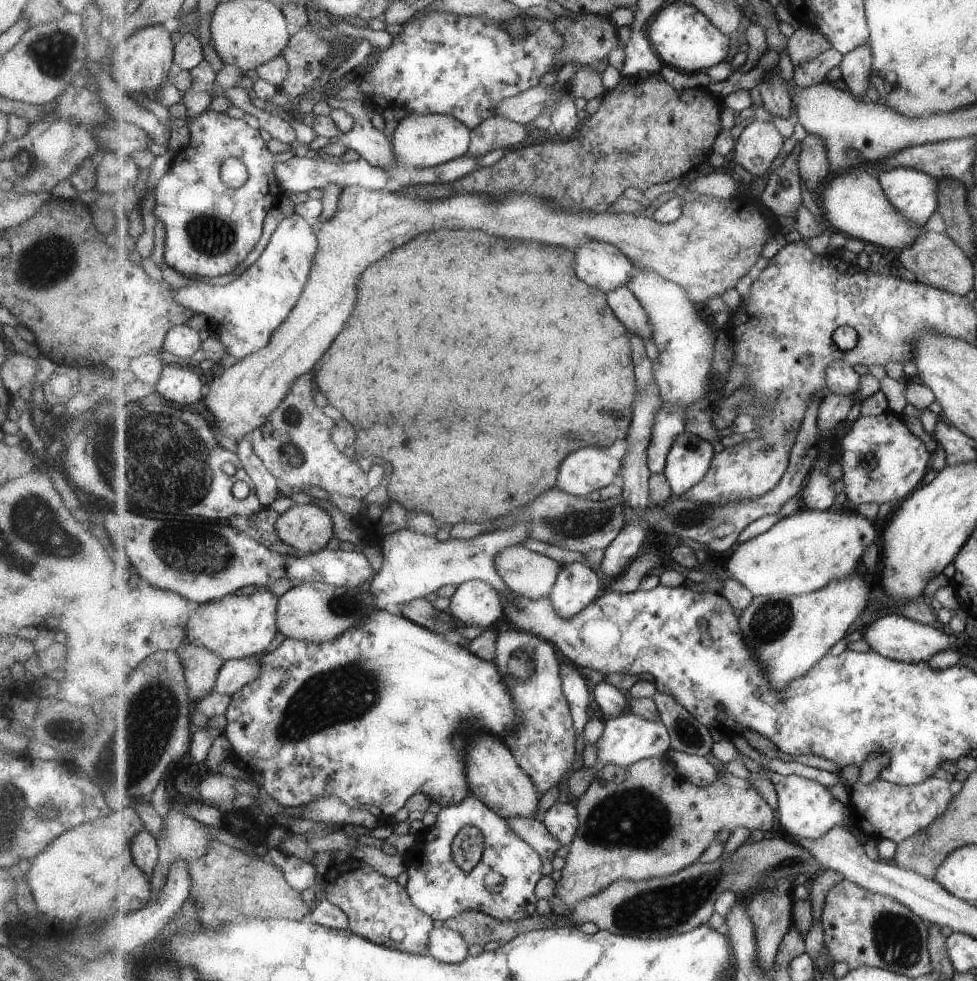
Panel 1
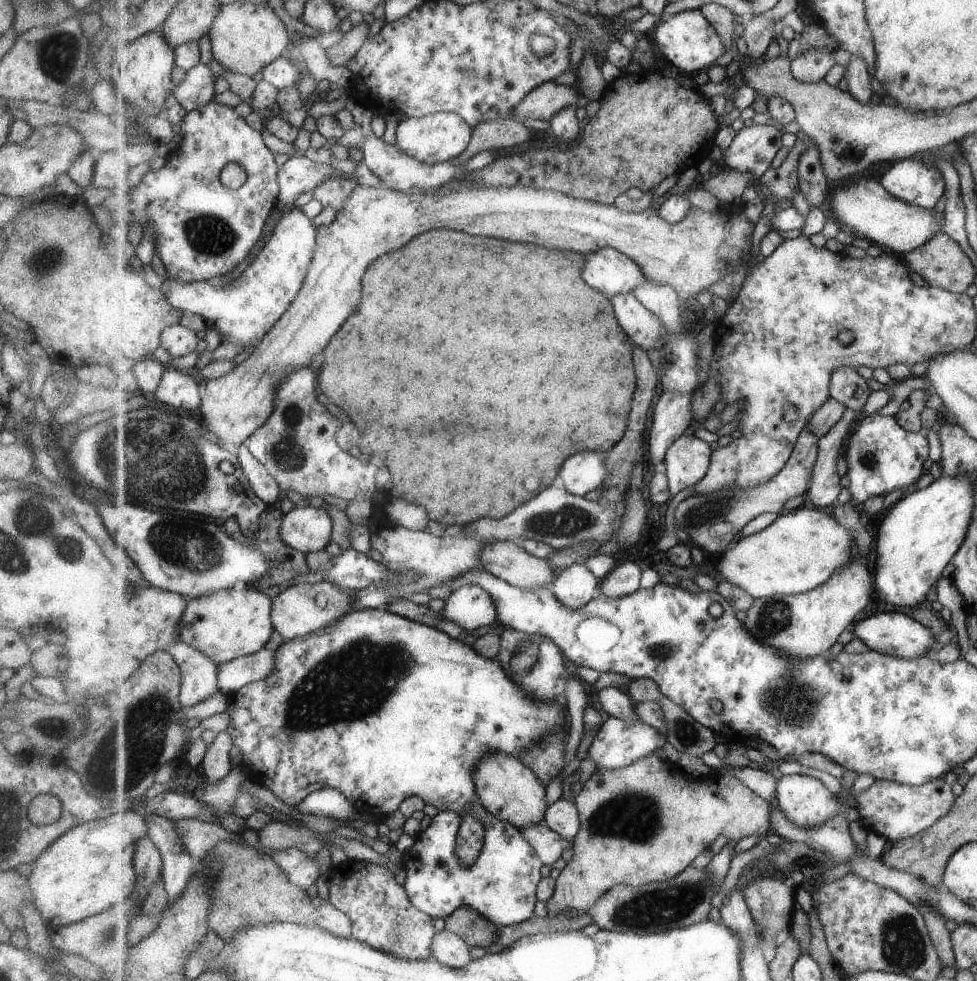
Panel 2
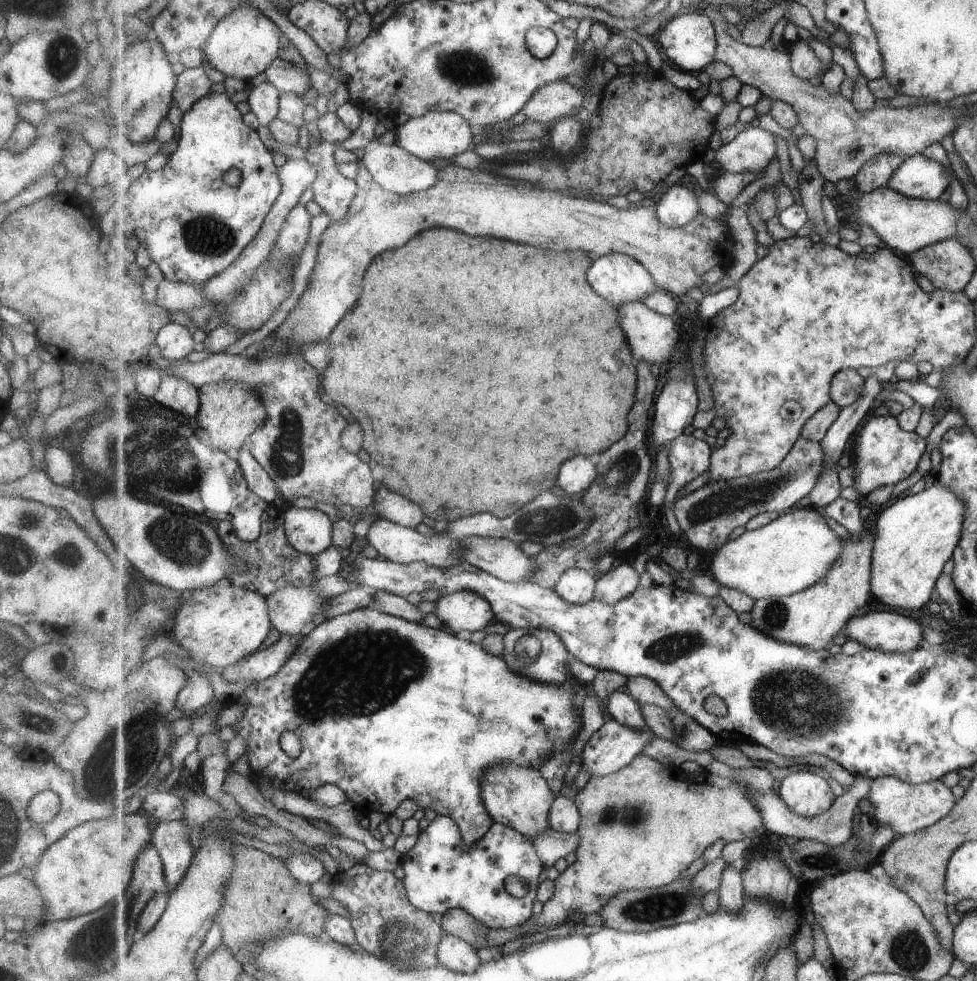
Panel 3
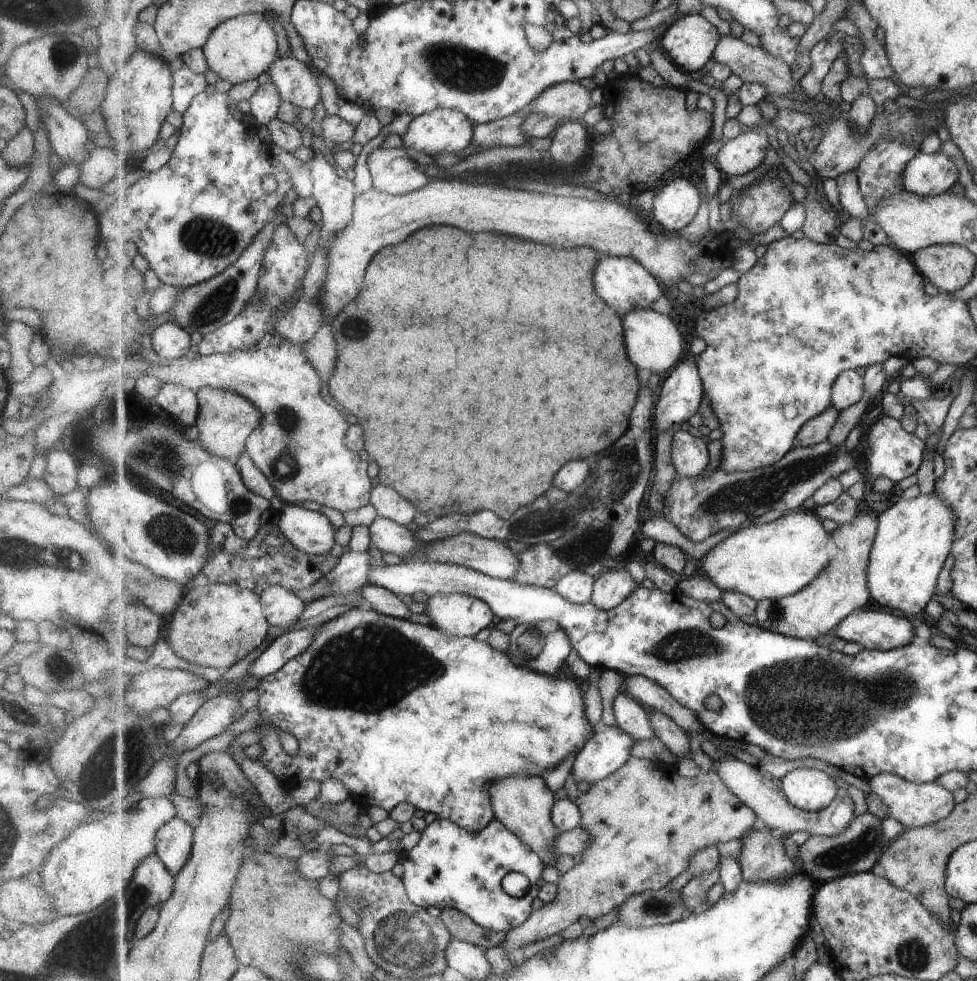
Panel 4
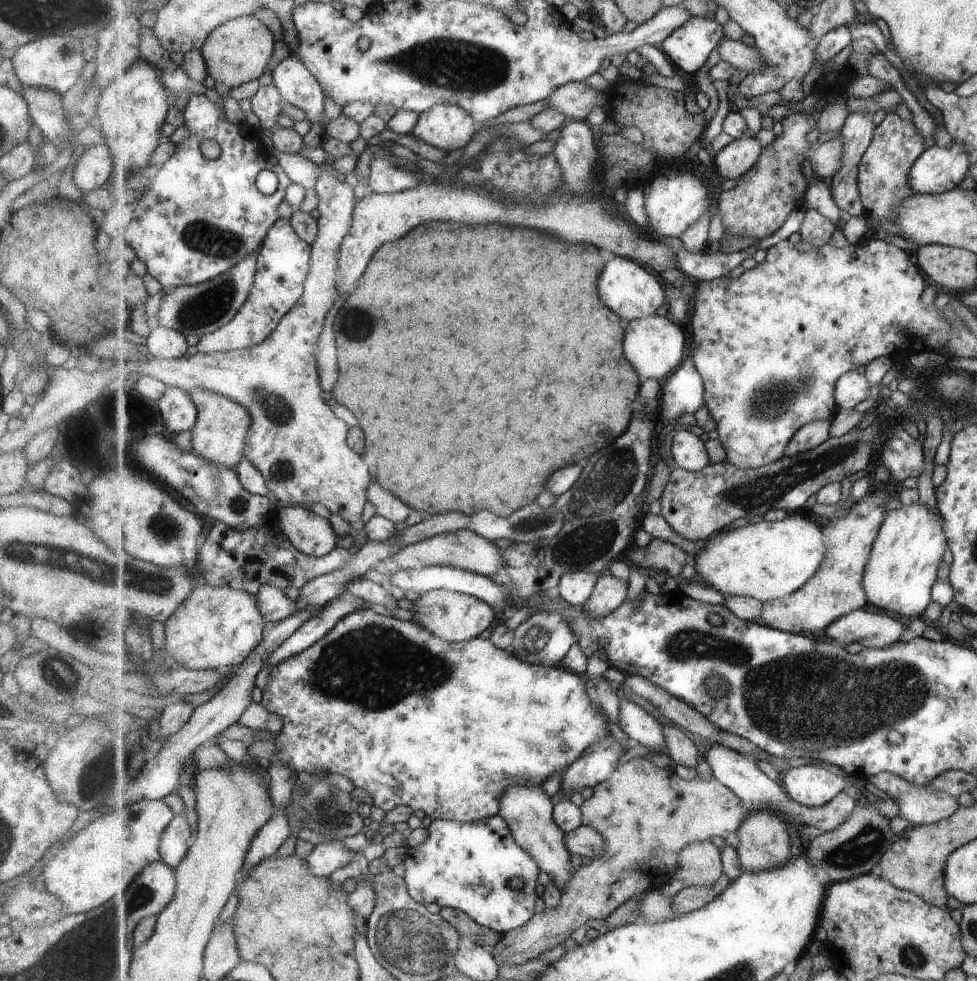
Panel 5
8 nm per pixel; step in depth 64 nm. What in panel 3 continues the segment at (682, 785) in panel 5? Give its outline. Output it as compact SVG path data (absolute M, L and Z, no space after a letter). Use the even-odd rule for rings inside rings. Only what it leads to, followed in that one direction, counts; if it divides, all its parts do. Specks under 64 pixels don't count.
M644 755L637 756L631 764L622 768L619 772L615 772L615 774L608 774L602 777L590 777L589 782L577 792L573 799L580 808L582 818L580 829L578 830L579 836L581 836L581 846L577 848L576 862L570 864L556 878L556 891L553 898L543 904L543 910L540 914L534 915L525 924L525 926L529 926L531 934L533 934L533 930L541 932L542 930L550 930L551 928L557 928L561 924L565 924L576 911L584 915L593 913L600 914L601 910L603 910L613 898L617 898L617 894L621 894L621 890L643 890L667 886L675 882L695 860L703 857L704 852L717 841L735 842L735 840L745 840L745 838L760 840L768 834L765 828L764 818L761 816L761 810L757 808L756 802L751 800L749 792L747 792L741 784L737 784L736 780L713 774L707 770L697 776L687 776L680 766L675 767L671 764L661 764L661 762L657 762L657 760L653 760L653 758Z

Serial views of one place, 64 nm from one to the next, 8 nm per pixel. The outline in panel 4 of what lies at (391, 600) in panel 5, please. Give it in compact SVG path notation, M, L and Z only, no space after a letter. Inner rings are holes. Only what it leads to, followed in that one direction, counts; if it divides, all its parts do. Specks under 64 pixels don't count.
M365 584L358 592L363 592L366 605L381 614L400 619L411 618L411 608L388 588L377 584Z

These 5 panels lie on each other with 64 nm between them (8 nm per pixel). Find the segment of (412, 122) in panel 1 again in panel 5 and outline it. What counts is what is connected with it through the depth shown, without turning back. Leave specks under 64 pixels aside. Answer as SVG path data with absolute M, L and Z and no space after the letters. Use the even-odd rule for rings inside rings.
M441 104L420 114L412 135L425 144L449 153L465 148L478 128L477 120L465 108Z

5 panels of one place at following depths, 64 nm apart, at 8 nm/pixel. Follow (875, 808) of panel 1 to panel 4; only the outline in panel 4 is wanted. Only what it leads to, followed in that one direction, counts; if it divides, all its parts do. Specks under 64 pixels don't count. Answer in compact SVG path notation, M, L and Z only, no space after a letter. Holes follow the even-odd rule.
M893 773L879 774L869 780L871 791L881 797L889 809L889 817L902 824L904 831L935 824L947 818L956 809L953 792L937 782L913 783Z

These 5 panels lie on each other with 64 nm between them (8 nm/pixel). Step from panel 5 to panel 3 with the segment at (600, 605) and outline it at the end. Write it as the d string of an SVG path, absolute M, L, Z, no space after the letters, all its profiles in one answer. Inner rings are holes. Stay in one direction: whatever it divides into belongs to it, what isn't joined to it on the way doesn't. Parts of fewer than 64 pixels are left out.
M621 564L617 568L599 576L595 588L595 599L617 606L624 598L639 588L639 576L629 564Z

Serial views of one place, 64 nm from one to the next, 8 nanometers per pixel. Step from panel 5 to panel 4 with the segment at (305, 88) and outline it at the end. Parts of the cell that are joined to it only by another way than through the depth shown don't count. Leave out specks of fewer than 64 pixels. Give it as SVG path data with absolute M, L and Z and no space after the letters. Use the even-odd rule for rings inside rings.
M292 56L278 58L268 70L271 82L279 89L282 100L298 109L313 110L321 102L317 74Z

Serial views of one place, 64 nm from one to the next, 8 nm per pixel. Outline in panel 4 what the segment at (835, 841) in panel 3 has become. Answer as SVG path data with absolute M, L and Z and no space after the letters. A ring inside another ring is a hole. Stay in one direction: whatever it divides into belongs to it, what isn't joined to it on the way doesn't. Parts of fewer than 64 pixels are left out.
M738 752L733 755L726 754L723 760L715 760L715 772L719 778L727 783L729 790L732 790L740 799L756 810L760 818L760 824L769 826L779 834L789 836L793 832L809 832L815 836L839 836L849 828L855 818L855 802L850 797L835 797L835 800L825 807L825 810L809 811L795 806L780 786L780 780L771 778L767 780L765 773L756 766L755 762L745 758Z

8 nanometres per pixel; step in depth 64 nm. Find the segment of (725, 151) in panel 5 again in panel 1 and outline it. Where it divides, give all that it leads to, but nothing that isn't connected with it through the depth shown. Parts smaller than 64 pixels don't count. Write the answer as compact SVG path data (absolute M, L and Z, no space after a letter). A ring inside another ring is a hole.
M753 119L744 124L743 132L736 141L733 162L753 177L761 177L769 172L773 160L781 154L785 139L773 123Z

